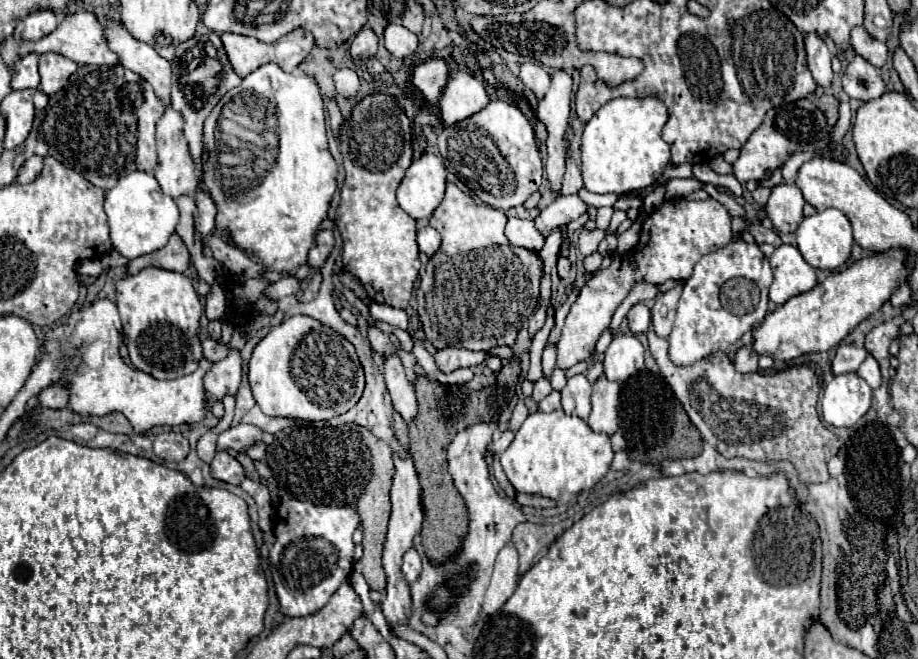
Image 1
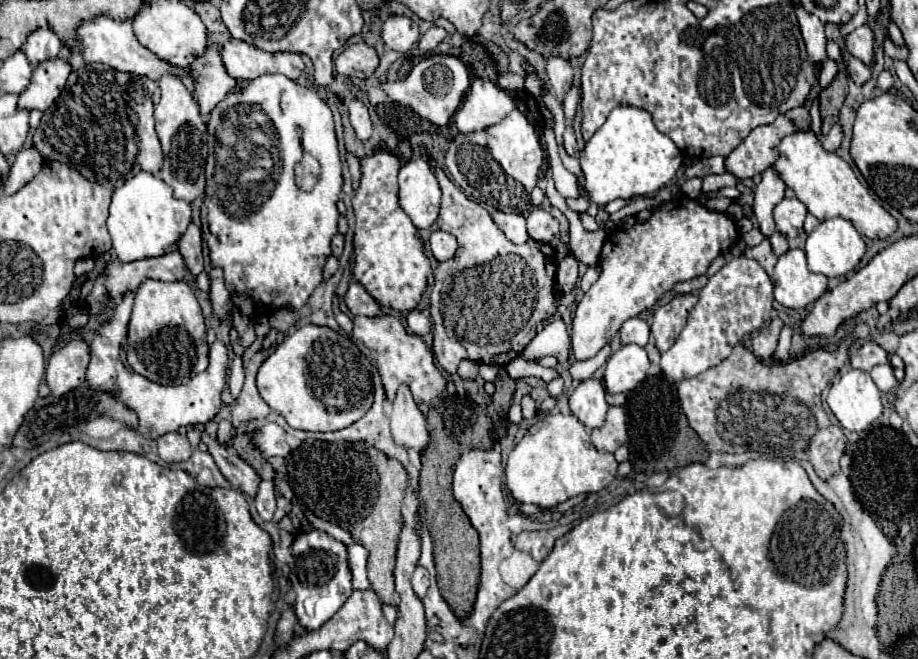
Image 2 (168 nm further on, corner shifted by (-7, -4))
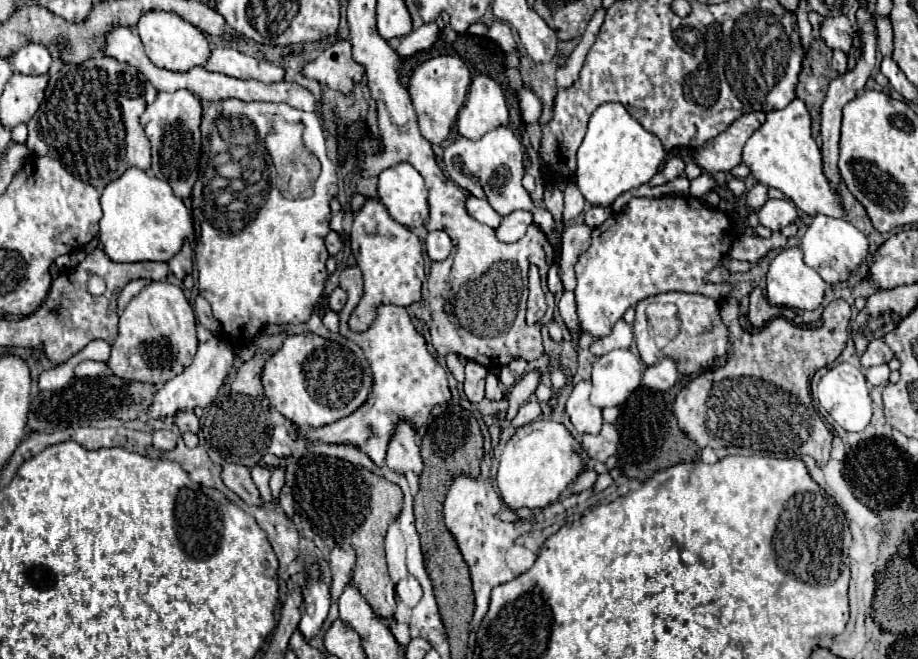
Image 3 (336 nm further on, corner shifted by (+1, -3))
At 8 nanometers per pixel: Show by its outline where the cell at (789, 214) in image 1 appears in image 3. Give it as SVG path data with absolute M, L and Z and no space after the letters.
M768 200L758 212L760 224L768 230L782 230L798 216L798 210L788 200Z

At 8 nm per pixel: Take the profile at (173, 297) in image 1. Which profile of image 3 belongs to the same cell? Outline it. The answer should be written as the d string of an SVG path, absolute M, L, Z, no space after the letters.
M150 282L120 316L118 338L112 344L108 366L120 378L162 386L190 366L196 346L196 318L182 288L170 282Z

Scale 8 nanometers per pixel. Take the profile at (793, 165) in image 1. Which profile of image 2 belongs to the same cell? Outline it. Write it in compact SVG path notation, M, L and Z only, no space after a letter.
M834 125L832 131L830 131L830 133L826 135L826 139L824 139L824 147L826 147L826 151L836 151L838 145L840 145L840 141L842 141L840 125Z

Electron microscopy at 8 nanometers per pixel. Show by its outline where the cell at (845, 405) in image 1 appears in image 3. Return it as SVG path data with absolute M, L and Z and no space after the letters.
M842 362L842 364L830 366L828 372L818 382L818 404L846 432L864 430L872 420L872 398L870 398L870 386L868 386L868 382L864 378L862 368L858 364L854 364L854 362Z

